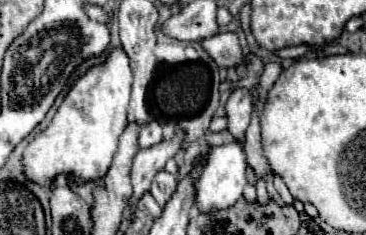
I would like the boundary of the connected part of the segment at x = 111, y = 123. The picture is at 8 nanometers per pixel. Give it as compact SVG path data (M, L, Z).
M117 48L109 58L81 76L59 106L51 124L29 142L21 156L23 174L27 180L49 186L55 178L71 178L75 186L101 180L113 164L119 136L127 126L131 94L131 68L127 54Z

